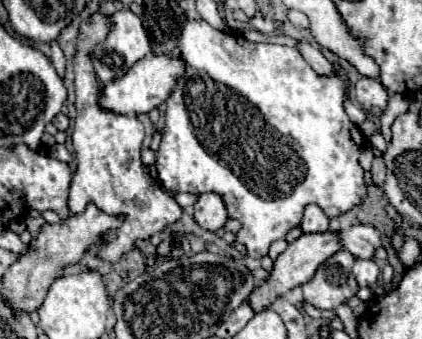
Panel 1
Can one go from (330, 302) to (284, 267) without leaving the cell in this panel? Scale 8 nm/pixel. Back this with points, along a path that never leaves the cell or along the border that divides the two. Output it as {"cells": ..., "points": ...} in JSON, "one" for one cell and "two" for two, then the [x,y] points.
{"cells":"two","points":[[301,286],[313,278],[315,271],[317,271],[321,263],[324,263],[329,257],[331,257],[331,255],[334,255],[340,248],[342,248]]}

